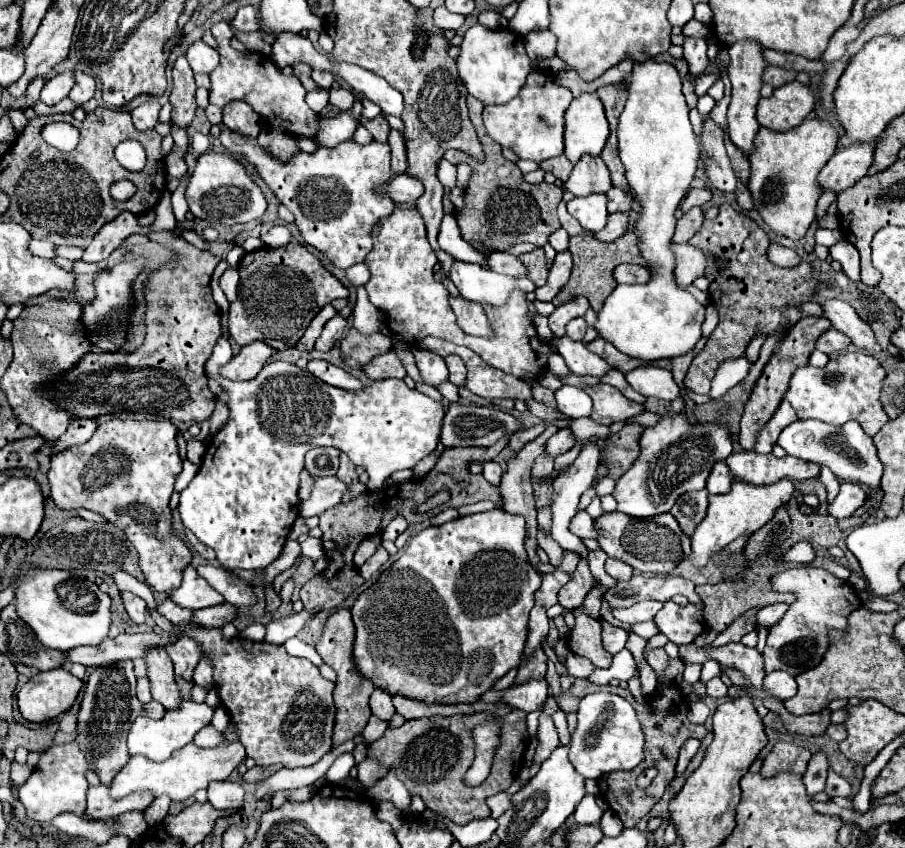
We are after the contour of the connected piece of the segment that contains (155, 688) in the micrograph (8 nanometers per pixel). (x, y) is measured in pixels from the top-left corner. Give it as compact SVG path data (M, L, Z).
M148 647L146 649L146 665L148 665L148 681L150 691L156 701L160 701L166 709L174 709L180 703L178 685L174 681L174 667L164 647Z

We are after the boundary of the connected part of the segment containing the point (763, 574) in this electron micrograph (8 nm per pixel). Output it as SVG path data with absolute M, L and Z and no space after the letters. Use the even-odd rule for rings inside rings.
M780 507L776 511L776 517L760 527L746 545L746 557L750 559L750 567L746 569L744 577L740 581L724 581L718 585L700 585L696 587L696 593L700 595L702 603L704 603L704 619L708 629L722 633L728 629L728 625L732 621L736 621L740 615L744 615L748 609L756 607L756 605L772 605L772 603L794 603L794 595L786 595L786 593L778 593L772 591L770 579L778 573L782 573L786 569L786 565L782 563L782 559L778 557L778 551L782 547L782 543L790 537L790 517L788 517L788 507Z

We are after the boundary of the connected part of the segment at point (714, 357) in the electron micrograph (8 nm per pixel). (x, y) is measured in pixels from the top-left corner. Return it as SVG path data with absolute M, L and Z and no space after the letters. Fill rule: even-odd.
M728 203L720 205L716 219L704 219L700 231L688 243L708 253L704 275L710 281L710 303L716 307L720 321L704 349L692 359L684 387L688 391L708 395L710 381L724 359L742 357L756 333L764 333L766 337L776 335L778 341L782 341L788 329L802 317L800 305L810 301L822 283L812 277L812 267L808 263L800 263L798 267L790 269L772 265L766 257L770 245L768 233L748 215L732 209Z

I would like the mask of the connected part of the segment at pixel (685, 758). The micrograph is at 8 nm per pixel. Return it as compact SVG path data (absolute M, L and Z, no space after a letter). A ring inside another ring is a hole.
M688 739L688 741L682 745L682 749L680 749L680 761L678 761L678 765L676 765L676 775L680 775L680 773L686 771L688 763L690 763L690 759L696 755L698 747L700 747L700 741L698 741L698 739Z

